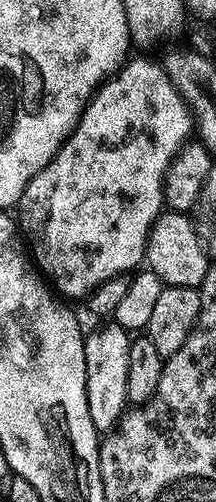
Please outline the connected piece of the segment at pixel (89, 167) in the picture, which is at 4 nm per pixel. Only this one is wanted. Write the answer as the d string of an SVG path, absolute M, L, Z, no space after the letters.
M145 57L126 60L101 84L69 138L51 163L27 183L19 202L19 229L31 246L32 260L62 298L84 298L112 277L128 274L145 261L149 232L165 205L165 173L194 133L192 109L158 62L156 65Z

